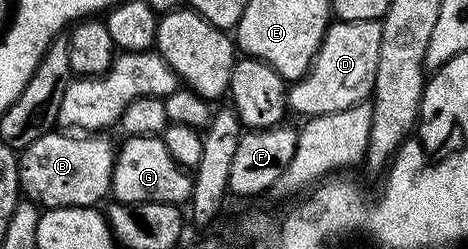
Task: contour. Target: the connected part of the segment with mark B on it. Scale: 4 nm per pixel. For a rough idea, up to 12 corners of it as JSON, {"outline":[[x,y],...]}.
{"outline":[[55,129],[18,155],[42,209],[98,205],[116,154],[96,133]]}

